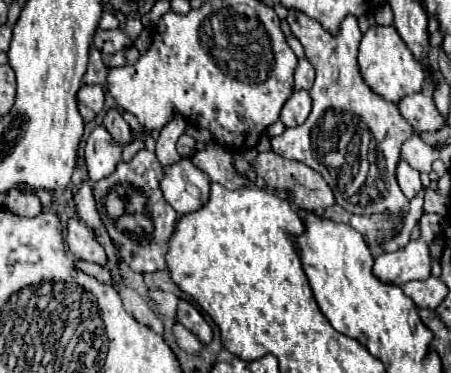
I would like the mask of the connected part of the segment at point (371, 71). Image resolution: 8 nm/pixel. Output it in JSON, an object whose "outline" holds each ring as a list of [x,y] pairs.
{"outline":[[[373,25],[367,29],[359,45],[359,69],[365,83],[377,95],[393,103],[397,103],[405,95],[413,95],[421,91],[425,81],[423,69],[415,61],[411,51],[407,51],[407,45],[403,43],[403,39],[399,39],[399,33],[395,31],[393,25]]]}

